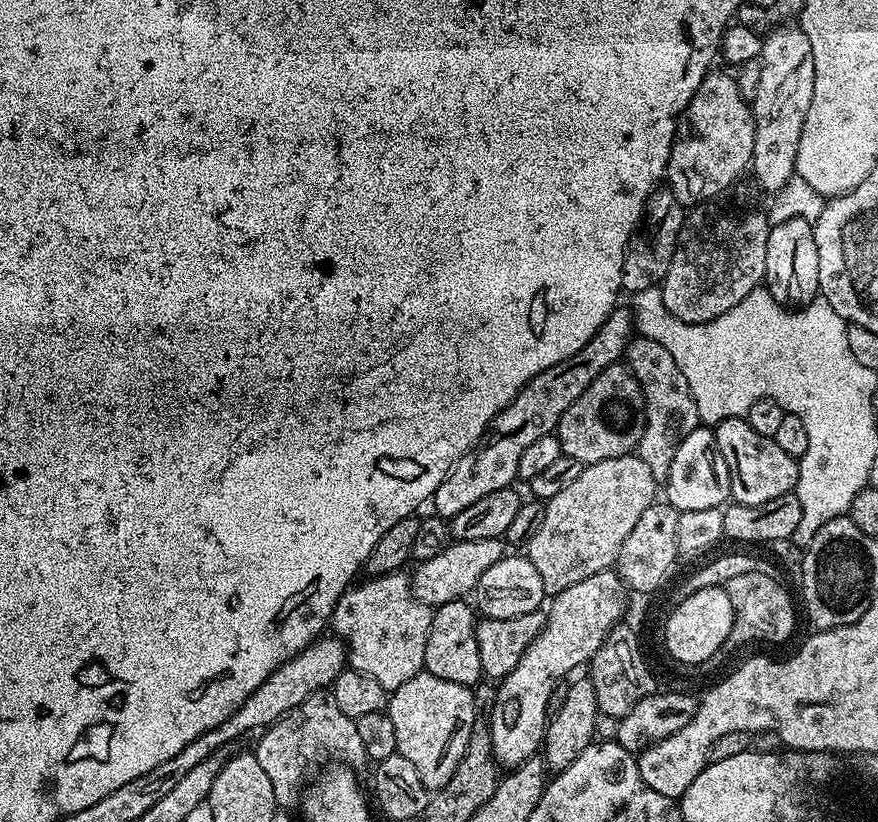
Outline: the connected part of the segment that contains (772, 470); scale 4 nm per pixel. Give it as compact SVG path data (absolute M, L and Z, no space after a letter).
M731 416L722 423L715 425L718 450L722 450L722 458L726 458L728 469L732 472L731 499L737 504L746 506L762 506L762 502L774 502L774 498L782 498L787 492L793 491L800 484L800 466L797 457L786 454L776 439L763 436L749 426L747 419L742 416Z

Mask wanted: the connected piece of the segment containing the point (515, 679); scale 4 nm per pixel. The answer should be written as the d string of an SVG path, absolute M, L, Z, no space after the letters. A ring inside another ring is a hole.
M609 570L590 574L590 578L582 578L582 582L574 582L574 586L566 586L566 590L551 597L552 604L547 605L546 626L538 638L530 642L508 676L499 681L500 689L492 704L492 755L501 765L515 766L537 755L544 743L544 730L550 719L548 703L552 700L556 680L562 679L571 668L579 664L587 665L591 661L610 630L619 624L624 612L630 608L628 596L629 589L621 580L619 572Z

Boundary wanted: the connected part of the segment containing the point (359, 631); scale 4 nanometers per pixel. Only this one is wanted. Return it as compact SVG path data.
M407 571L384 572L367 579L353 583L340 595L330 628L347 645L347 663L351 668L370 674L370 678L391 690L425 671L426 638L430 634L433 609L414 598L412 578Z

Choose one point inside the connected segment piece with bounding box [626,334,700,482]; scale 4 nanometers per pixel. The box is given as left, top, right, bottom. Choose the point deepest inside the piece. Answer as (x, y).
(670, 412)

